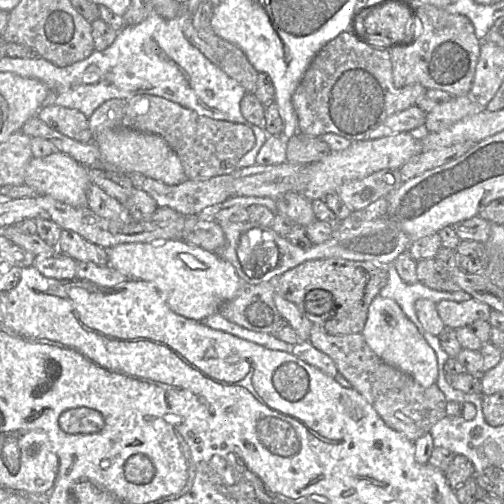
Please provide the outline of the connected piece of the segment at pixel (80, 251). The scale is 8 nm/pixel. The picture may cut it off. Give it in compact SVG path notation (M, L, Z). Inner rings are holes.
M62 229L59 251L70 256L77 262L91 261L99 266L109 265L109 251L99 245L89 242L71 230Z

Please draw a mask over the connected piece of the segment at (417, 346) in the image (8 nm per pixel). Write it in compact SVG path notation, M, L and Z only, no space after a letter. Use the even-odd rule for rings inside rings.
M377 295L369 305L367 320L361 334L372 351L385 363L410 375L423 387L436 384L436 353L395 300Z

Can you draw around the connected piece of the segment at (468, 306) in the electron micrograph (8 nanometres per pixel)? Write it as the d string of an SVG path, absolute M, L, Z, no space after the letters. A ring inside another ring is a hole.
M473 298L465 301L441 300L436 303L437 312L445 326L458 328L476 320L488 320L492 308Z

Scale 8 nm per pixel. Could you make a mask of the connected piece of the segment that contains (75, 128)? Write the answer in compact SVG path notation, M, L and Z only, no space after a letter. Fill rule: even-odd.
M45 105L36 114L50 128L82 143L91 143L94 136L88 117L76 109L59 105Z

